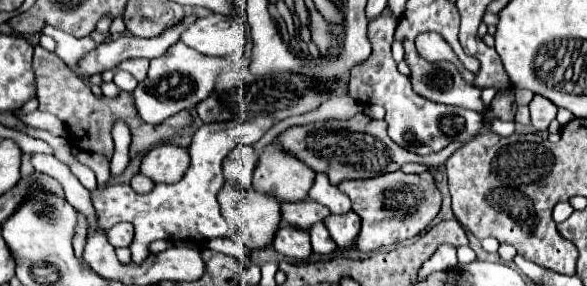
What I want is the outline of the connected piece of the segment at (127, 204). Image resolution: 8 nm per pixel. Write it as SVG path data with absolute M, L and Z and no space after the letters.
M257 116L250 122L222 122L200 126L190 144L190 166L178 182L154 184L152 192L148 194L136 194L130 184L106 184L92 190L90 198L96 210L96 228L106 232L118 222L132 222L135 236L129 249L133 264L144 261L148 256L148 246L154 240L190 240L194 244L202 244L212 238L236 240L236 230L230 230L228 222L220 214L216 200L216 194L224 184L222 160L232 152L234 144L258 142L272 128L272 124L272 116Z

